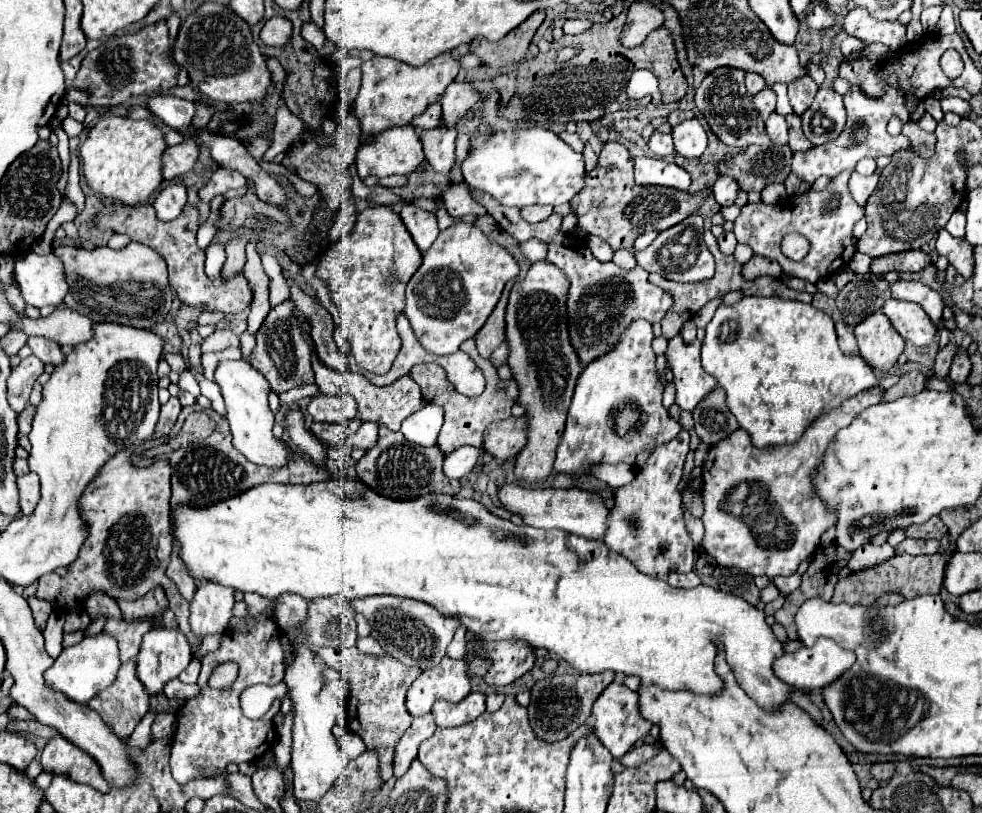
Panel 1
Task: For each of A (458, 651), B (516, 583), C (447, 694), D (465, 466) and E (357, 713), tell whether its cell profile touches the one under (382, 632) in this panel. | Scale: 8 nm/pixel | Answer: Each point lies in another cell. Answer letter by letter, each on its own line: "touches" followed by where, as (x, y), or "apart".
A: touches (452, 639)
B: touches (415, 599)
C: touches (435, 666)
D: apart
E: touches (403, 663)

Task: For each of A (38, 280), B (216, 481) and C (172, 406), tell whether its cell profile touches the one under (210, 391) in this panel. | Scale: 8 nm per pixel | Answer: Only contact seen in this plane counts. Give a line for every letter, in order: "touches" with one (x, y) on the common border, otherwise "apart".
A: apart
B: touches (217, 413)
C: apart

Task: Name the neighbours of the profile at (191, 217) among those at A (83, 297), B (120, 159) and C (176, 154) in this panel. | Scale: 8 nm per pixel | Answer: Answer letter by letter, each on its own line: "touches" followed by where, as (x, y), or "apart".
A: touches (164, 262)
B: touches (128, 205)
C: apart

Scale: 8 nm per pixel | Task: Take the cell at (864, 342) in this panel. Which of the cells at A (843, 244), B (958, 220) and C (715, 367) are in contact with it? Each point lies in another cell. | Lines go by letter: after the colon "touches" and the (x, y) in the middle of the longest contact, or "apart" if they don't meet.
A: apart
B: apart
C: touches (865, 361)

